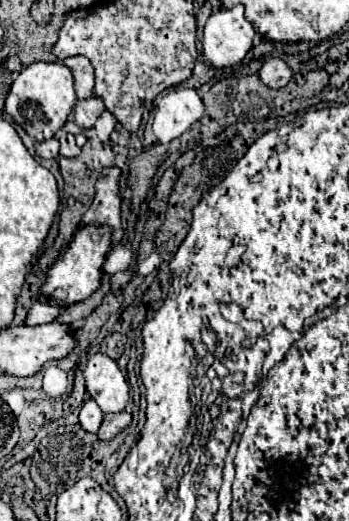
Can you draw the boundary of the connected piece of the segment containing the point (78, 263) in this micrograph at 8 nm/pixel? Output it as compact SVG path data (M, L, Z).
M83 225L75 233L75 239L65 251L65 257L61 257L49 269L47 281L41 289L43 295L51 297L51 303L57 303L57 305L73 305L73 303L85 301L101 285L101 275L103 275L101 271L103 271L103 263L105 263L109 249L111 249L111 229L107 225L101 225L101 227Z

